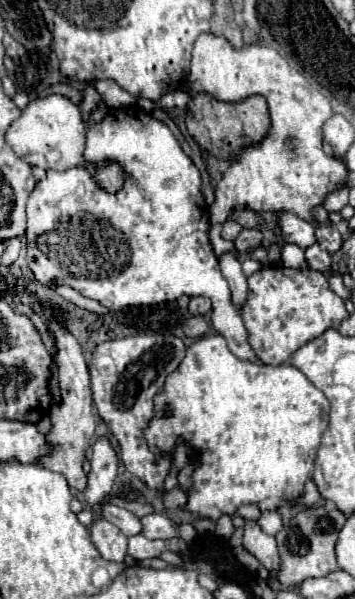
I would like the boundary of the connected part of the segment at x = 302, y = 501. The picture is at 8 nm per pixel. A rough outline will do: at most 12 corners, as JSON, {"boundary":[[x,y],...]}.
{"boundary":[[312,479],[304,487],[304,495],[296,505],[314,505],[320,501],[320,493]]}

